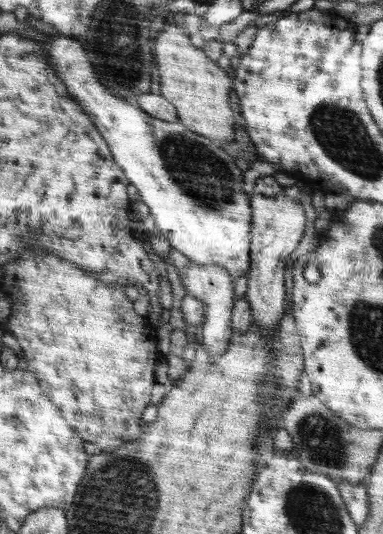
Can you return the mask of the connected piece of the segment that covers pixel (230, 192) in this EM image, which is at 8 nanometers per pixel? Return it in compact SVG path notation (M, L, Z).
M50 35L45 42L46 53L54 69L60 73L68 85L68 91L91 116L98 131L103 135L113 153L118 166L125 170L130 184L138 189L137 198L148 208L155 220L156 230L162 233L171 244L191 262L199 265L218 265L225 268L236 281L242 274L248 274L252 259L250 202L242 192L244 176L236 168L234 160L212 139L186 128L180 121L165 122L153 118L147 111L124 97L115 95L97 77L97 71L90 63L89 56L80 44L80 39L68 36Z

